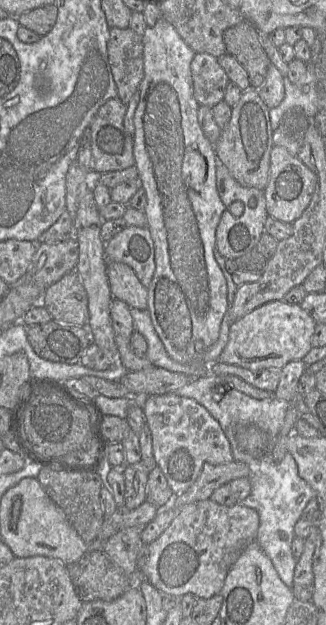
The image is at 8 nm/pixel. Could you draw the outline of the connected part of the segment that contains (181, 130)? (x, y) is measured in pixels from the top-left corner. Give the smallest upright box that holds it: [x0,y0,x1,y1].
[133,17,229,364]

